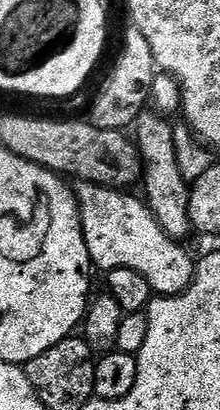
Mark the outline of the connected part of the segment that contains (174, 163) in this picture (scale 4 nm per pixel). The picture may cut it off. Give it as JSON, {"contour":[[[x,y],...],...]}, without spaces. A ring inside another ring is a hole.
{"contour":[[[145,109],[144,113],[136,117],[134,123],[134,141],[142,163],[142,187],[144,186],[143,197],[146,199],[150,212],[162,224],[162,228],[177,240],[187,239],[187,234],[193,233],[192,221],[190,220],[190,192],[192,187],[186,180],[183,168],[180,165],[181,147],[176,144],[176,130],[171,126],[167,117],[161,116],[155,109]]]}

